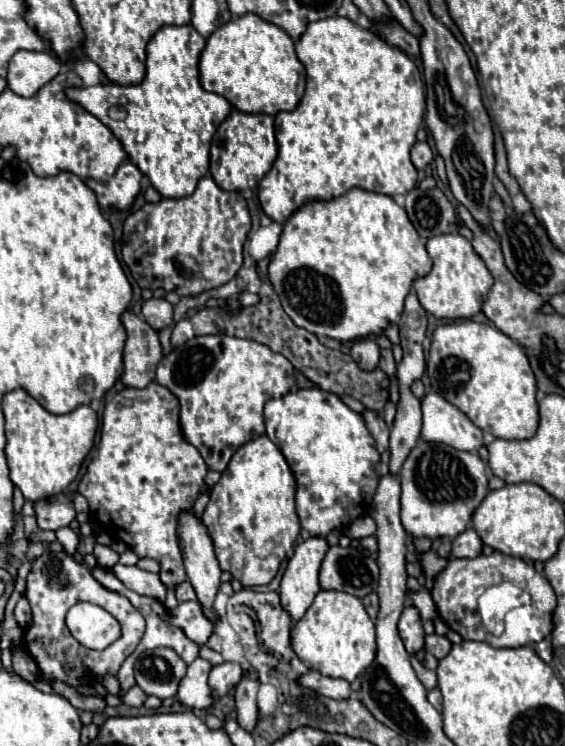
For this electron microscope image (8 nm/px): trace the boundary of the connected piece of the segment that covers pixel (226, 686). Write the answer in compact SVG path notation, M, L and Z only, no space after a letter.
M224 661L224 663L212 667L208 683L214 689L216 697L224 697L234 685L238 685L238 681L242 679L242 675L244 675L244 671L242 671L240 663Z

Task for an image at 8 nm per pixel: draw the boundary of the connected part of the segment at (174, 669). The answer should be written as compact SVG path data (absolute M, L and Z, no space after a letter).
M158 647L144 651L134 665L136 683L146 695L168 699L176 695L178 683L186 673L186 663L174 649Z

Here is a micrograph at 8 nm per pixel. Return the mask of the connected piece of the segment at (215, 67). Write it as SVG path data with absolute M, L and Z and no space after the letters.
M248 13L238 19L232 19L220 25L206 41L206 47L200 55L200 83L206 91L218 93L232 103L242 113L266 113L276 115L280 111L294 111L304 95L306 85L306 71L304 65L298 61L294 51L294 41L288 37L286 31L278 29L262 21L258 15Z

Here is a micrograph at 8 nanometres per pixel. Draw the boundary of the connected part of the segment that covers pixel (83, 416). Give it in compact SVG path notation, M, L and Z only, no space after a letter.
M22 389L6 393L2 409L6 417L6 459L12 483L32 503L58 497L76 479L82 461L92 449L98 415L88 405L80 405L66 415L52 415Z

